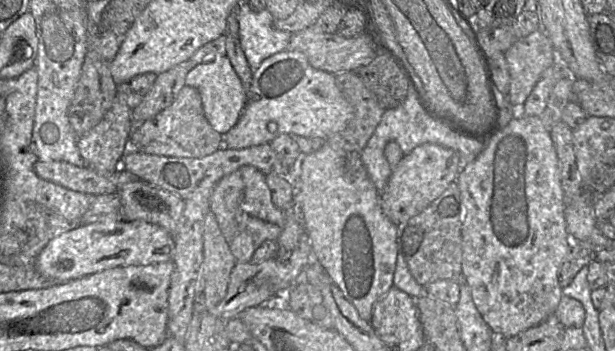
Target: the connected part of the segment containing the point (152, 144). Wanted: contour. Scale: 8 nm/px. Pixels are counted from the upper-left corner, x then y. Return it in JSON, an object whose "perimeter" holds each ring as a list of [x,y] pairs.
{"perimeter":[[[184,85],[171,105],[153,118],[133,127],[129,146],[146,154],[201,158],[217,151],[223,145],[222,137],[205,117],[199,91]]]}

